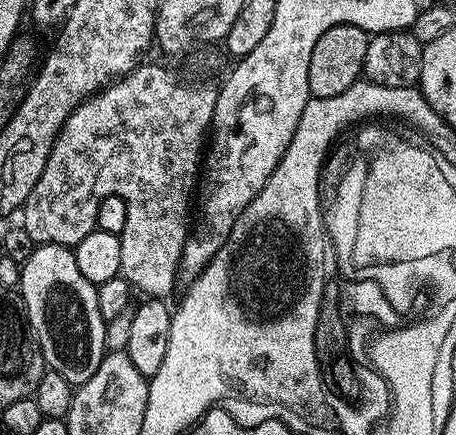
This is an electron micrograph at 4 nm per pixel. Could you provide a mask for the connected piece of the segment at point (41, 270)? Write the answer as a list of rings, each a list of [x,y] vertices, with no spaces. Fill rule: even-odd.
[[[38,245],[22,265],[19,293],[46,367],[59,372],[75,388],[87,384],[107,353],[107,323],[99,312],[97,287],[79,272],[73,250],[68,246]]]

